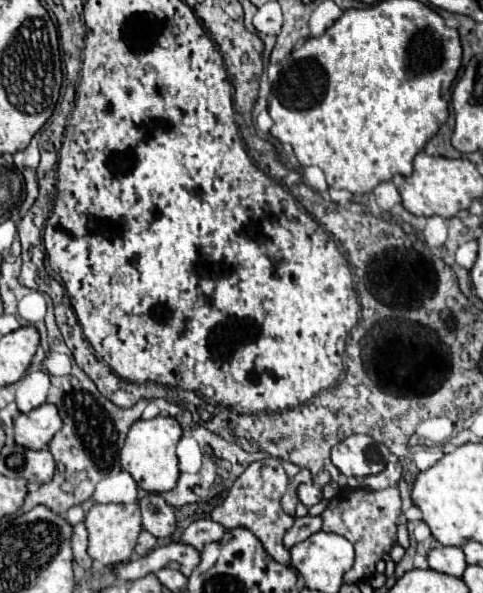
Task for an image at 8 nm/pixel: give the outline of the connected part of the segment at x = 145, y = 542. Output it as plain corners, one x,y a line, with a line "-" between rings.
141,531
139,541
137,541
137,547
135,547
135,553
145,555
145,553
149,553
155,547
155,543
157,543
157,539
149,531

